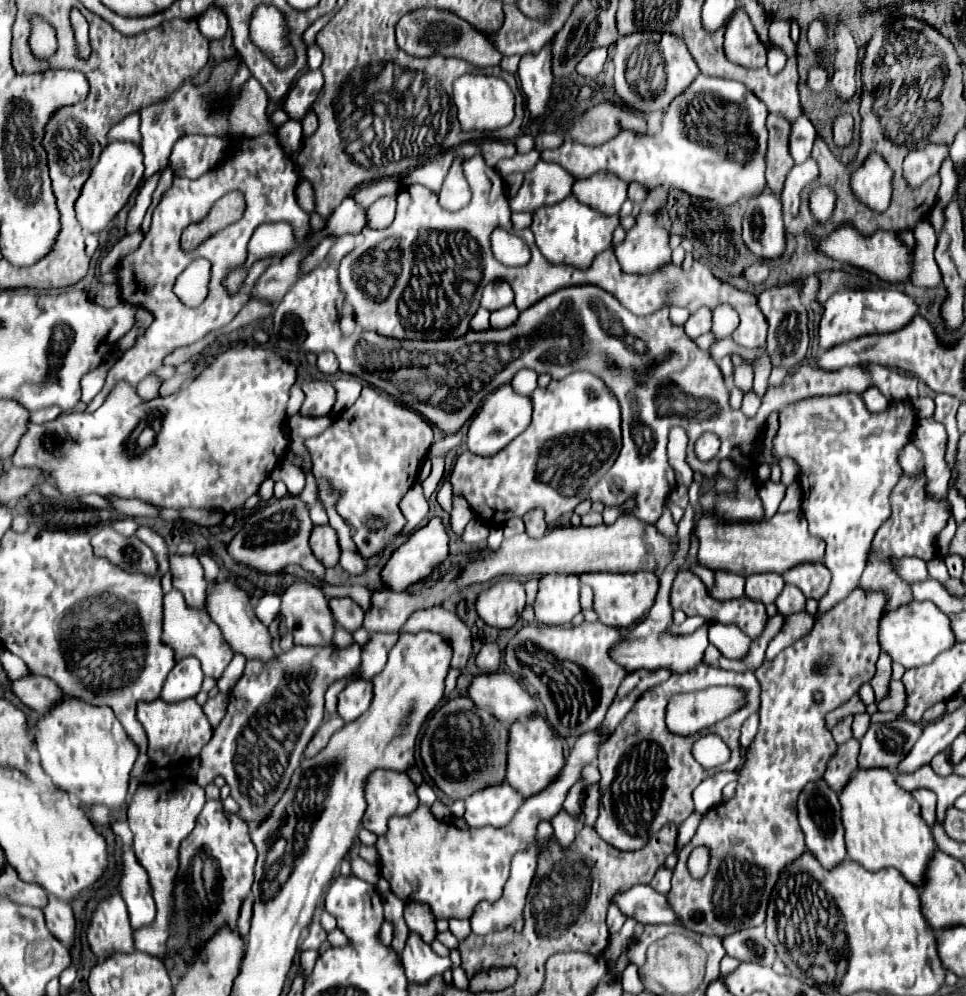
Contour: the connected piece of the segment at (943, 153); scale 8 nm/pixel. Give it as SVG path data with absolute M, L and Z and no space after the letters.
M925 144L923 148L909 152L909 156L903 162L905 182L909 184L909 188L917 188L917 184L923 184L929 176L939 174L939 168L947 156L947 144Z

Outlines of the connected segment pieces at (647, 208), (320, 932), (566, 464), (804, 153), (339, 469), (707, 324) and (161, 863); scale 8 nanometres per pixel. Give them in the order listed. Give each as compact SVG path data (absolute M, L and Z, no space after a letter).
M663 188L651 190L645 204L643 204L641 214L639 214L643 218L637 220L637 226L627 230L625 240L614 247L614 253L623 271L633 272L633 274L647 274L647 272L657 272L657 268L663 268L665 264L671 262L669 232L657 224L657 216L655 216L655 212L661 208L659 204L663 204L665 196L667 196L667 192Z
M319 918L313 920L313 924L309 926L309 934L307 938L301 942L301 950L319 950L319 946L327 940L327 932L323 930Z
M573 372L563 380L551 380L547 388L535 388L529 398L533 404L531 424L515 442L511 442L511 446L493 456L477 456L465 450L451 472L453 494L463 496L475 512L475 518L493 528L501 528L509 518L523 516L535 508L545 512L547 524L573 512L579 502L589 498L589 490L615 464L621 450L619 404L597 376L589 372Z
M803 114L797 120L791 122L791 138L789 138L789 150L795 160L795 164L803 164L811 156L813 142L817 138L817 130L811 124L811 120Z
M366 383L359 400L353 406L345 408L323 434L307 440L315 478L325 478L331 488L339 492L339 500L335 504L337 514L345 520L345 524L349 524L351 538L355 540L363 558L377 556L377 552L383 552L405 528L405 516L399 508L399 502L417 480L419 468L429 454L431 442L433 428L419 412L401 406L393 396L379 392Z
M699 308L685 322L685 334L689 338L697 338L701 334L707 334L709 330L711 330L711 310L707 308Z
M181 778L181 786L163 782L157 786L141 786L129 808L129 828L133 832L133 850L139 860L139 864L147 870L149 882L153 888L153 898L157 904L157 918L153 924L135 930L135 948L141 952L149 952L159 958L169 958L175 954L175 948L167 944L171 936L171 920L173 920L173 884L177 878L177 864L179 864L179 846L189 836L189 832L195 826L195 820L205 804L205 790L187 778Z

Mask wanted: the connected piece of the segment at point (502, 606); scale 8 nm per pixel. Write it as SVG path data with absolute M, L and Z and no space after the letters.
M503 578L487 590L481 590L475 608L485 624L511 628L525 608L525 584L517 578Z

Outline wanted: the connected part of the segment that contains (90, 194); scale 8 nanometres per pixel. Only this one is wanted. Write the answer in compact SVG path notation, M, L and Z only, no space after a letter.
M109 142L107 148L101 152L97 166L93 168L89 180L85 182L81 196L75 204L77 220L85 234L99 234L103 232L109 222L117 216L117 212L127 204L133 190L139 186L143 178L143 154L135 144L129 142Z

